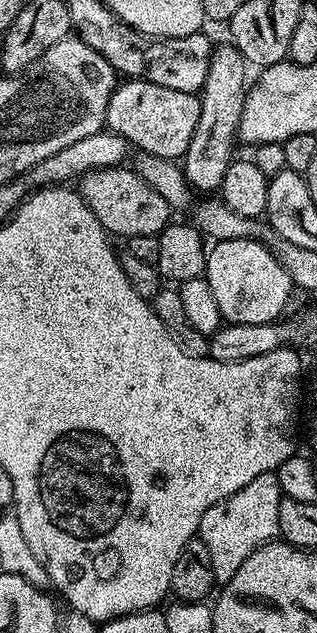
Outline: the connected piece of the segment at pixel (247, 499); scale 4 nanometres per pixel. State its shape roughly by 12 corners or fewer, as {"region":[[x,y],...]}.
{"region":[[274,472],[205,510],[216,585],[279,536]]}

